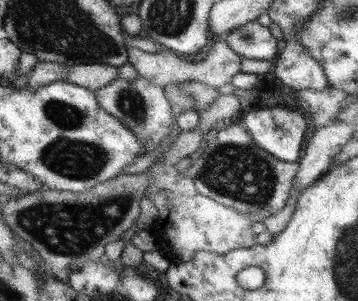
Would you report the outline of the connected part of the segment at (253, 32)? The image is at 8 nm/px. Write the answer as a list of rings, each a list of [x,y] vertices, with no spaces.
[[[256,20],[232,29],[223,39],[235,55],[245,59],[271,61],[281,53],[269,28],[261,26]]]

